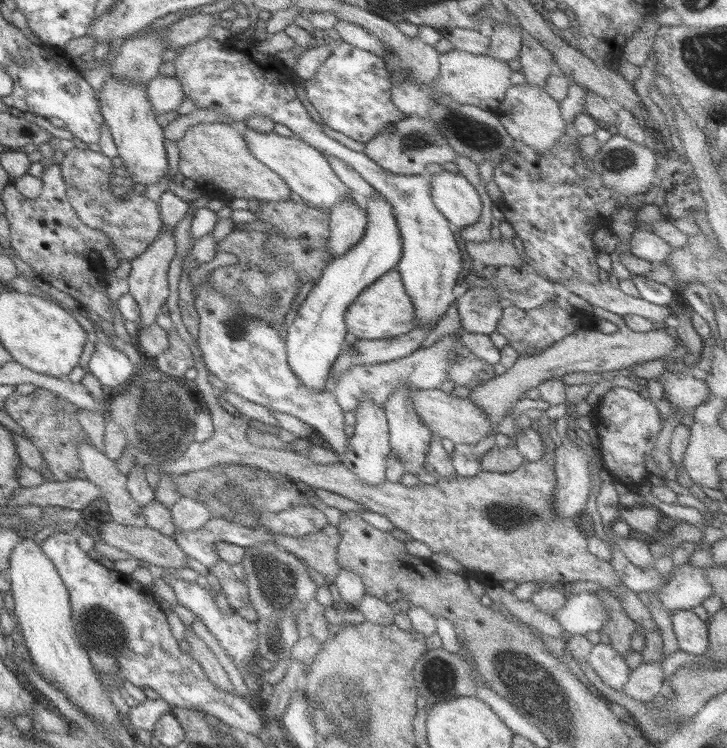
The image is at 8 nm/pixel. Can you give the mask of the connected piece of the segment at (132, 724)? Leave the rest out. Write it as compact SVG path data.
M159 697L153 700L145 699L131 707L124 716L123 726L130 732L136 730L152 731L155 721L170 712L171 706L164 703Z

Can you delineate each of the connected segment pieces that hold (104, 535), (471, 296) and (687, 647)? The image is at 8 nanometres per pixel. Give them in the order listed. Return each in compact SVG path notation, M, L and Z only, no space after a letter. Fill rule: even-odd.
M111 521L98 523L99 540L129 554L132 560L161 568L185 567L186 554L172 537L147 527L129 527Z
M471 287L454 299L461 331L491 334L497 326L502 309L491 287Z
M692 610L671 612L669 620L679 650L695 656L705 655L708 649L705 621L699 620Z

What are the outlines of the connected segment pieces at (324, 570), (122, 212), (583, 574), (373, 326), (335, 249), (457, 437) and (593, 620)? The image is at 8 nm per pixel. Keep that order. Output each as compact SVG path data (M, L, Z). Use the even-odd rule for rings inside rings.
M328 525L322 530L300 536L299 538L291 538L283 534L270 534L274 538L273 544L283 549L285 552L292 554L299 559L306 568L318 572L324 577L326 586L331 585L334 578L339 574L340 566L336 563L336 544L339 542L339 533L336 526Z
M71 148L64 153L59 170L64 182L64 194L77 218L89 228L100 230L107 235L109 249L115 258L131 261L143 253L162 228L158 206L155 202L128 191L127 198L114 197L112 190L117 183L118 171L111 165L111 160L100 152L89 149Z
M188 205L187 212L183 220L173 229L173 240L175 246L175 255L170 261L166 271L167 298L165 303L168 308L168 316L174 325L175 331L179 337L187 343L194 357L193 368L196 370L196 376L189 385L194 395L203 399L209 410L208 415L212 422L213 432L211 436L203 442L191 441L187 448L175 459L161 462L155 465L155 474L159 481L155 487L154 500L163 506L169 508L179 497L175 485L172 483L173 475L180 475L196 470L205 470L216 464L222 465L243 465L255 467L261 471L283 475L285 478L295 482L306 484L311 489L321 488L333 494L339 494L347 500L353 500L367 508L369 512L377 512L385 516L394 528L403 530L409 536L409 539L417 540L425 544L432 554L443 554L450 556L464 570L471 570L471 574L479 574L483 578L491 578L500 583L502 580L511 580L519 585L522 582L535 582L540 585L551 585L553 582L569 584L571 582L595 582L599 587L617 598L617 588L620 580L615 574L613 567L606 560L601 560L592 555L586 549L586 537L588 535L587 527L580 524L572 517L558 517L554 513L552 505L552 493L555 488L554 467L554 448L551 437L545 437L544 453L542 457L535 462L522 462L521 466L511 472L478 472L470 477L456 476L455 478L437 477L437 482L433 485L420 484L419 486L401 486L398 482L389 482L387 480L380 482L377 486L369 486L358 476L355 476L349 469L337 464L313 464L304 452L290 451L287 449L273 449L266 447L257 447L247 441L245 429L248 424L241 419L240 415L230 415L218 404L219 390L208 382L207 369L202 361L201 350L199 350L196 340L187 332L183 326L178 308L178 282L180 279L180 265L182 258L188 250L193 247L192 238L189 236L189 225L192 209Z
M394 269L382 274L370 286L366 286L347 307L344 314L346 331L355 338L381 340L393 338L416 327L416 316L411 299L405 294L400 276Z
M353 200L336 204L327 213L329 251L335 259L359 242L366 227L366 214Z
M438 388L417 390L415 394L411 394L411 406L431 434L439 439L448 438L453 444L475 444L495 429L490 426L482 410L475 403L471 403L471 399L457 398L441 392Z
M590 592L567 594L563 607L553 612L553 620L562 631L570 636L583 636L592 631L600 631L609 619L609 611Z

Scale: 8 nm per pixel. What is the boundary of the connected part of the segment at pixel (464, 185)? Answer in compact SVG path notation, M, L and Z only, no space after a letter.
M446 171L431 175L431 203L459 229L475 224L483 209L473 186L459 173Z

